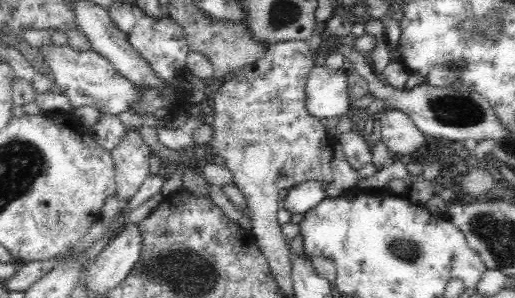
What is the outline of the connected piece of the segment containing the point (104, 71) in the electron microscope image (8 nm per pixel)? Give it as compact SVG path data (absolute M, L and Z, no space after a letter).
M53 42L37 49L37 53L41 53L43 61L51 69L54 88L67 96L73 109L77 106L92 106L105 115L117 116L139 98L139 89L127 77L121 76L110 61L97 52L77 51L68 44L55 46Z

